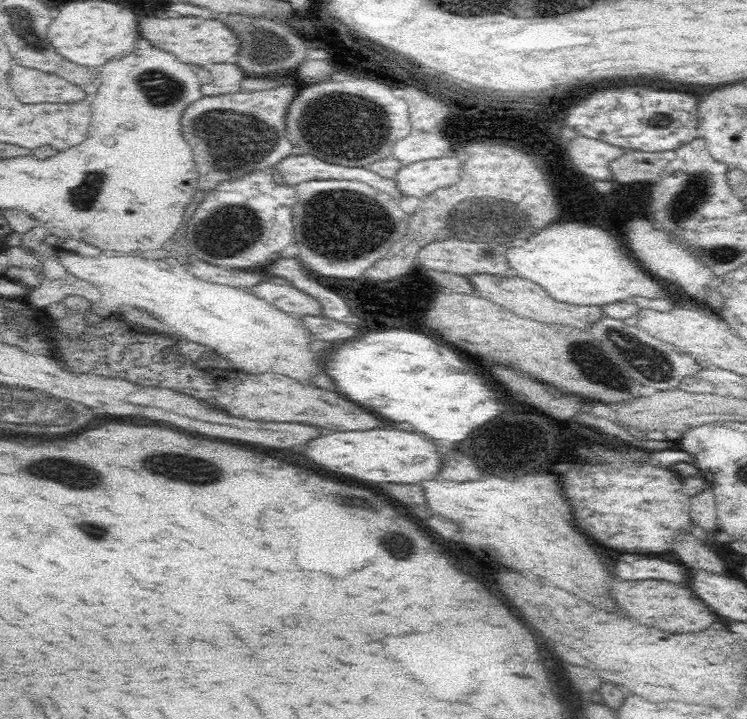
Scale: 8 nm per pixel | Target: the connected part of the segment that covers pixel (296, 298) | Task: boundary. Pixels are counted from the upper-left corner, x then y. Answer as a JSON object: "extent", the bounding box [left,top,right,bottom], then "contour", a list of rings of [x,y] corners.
{"extent":[250,282,319,315],"contour":[[[257,282],[250,292],[272,304],[280,312],[299,315],[318,315],[319,304],[303,292],[284,282]]]}

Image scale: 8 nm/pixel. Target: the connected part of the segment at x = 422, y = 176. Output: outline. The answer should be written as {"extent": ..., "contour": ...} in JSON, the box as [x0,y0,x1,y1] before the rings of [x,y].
{"extent":[393,156,458,204],"contour":[[[450,156],[401,164],[393,174],[395,190],[410,204],[437,188],[452,184],[458,174],[458,162]]]}

